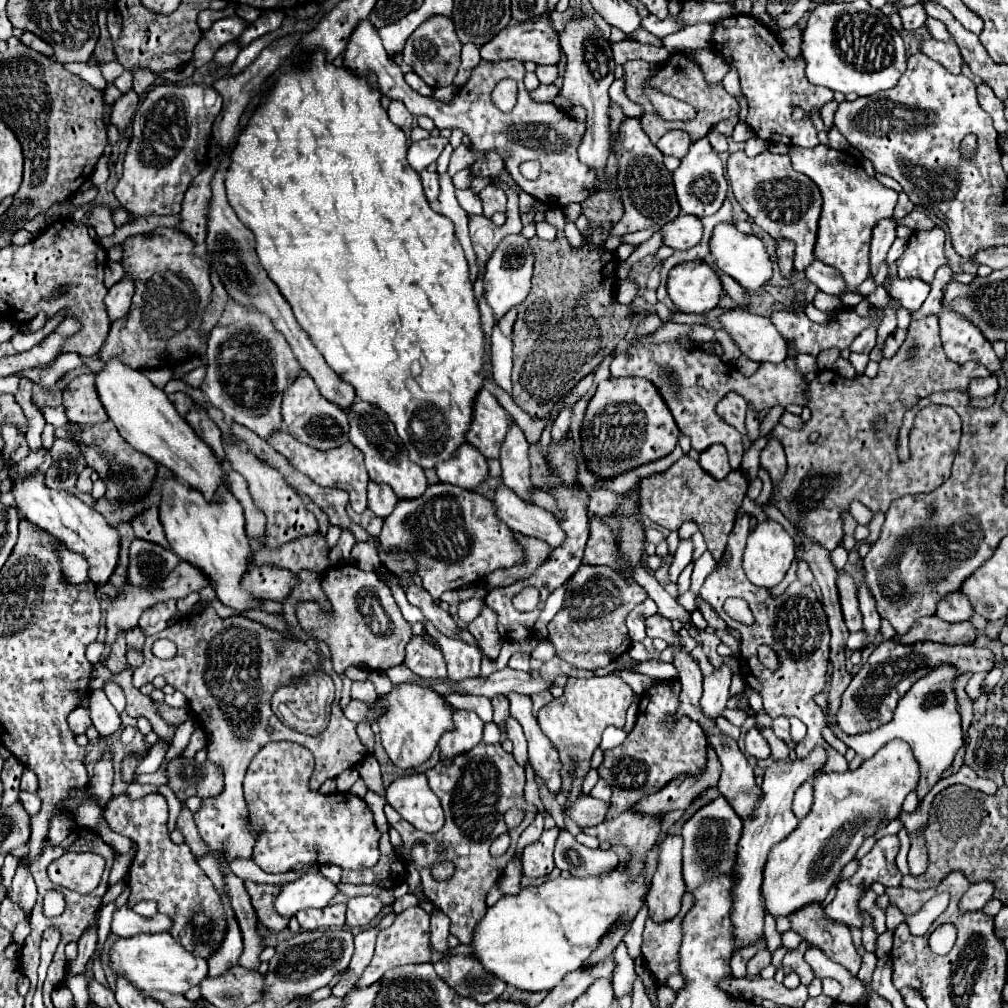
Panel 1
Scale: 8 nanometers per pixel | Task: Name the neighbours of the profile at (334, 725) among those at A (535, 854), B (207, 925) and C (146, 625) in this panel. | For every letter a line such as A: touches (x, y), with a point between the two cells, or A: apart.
A: apart
B: touches (221, 903)
C: touches (156, 633)

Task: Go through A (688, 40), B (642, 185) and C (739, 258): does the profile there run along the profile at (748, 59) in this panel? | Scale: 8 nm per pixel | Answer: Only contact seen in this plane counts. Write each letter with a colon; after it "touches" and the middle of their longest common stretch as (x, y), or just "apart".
A: touches (711, 37)
B: apart
C: apart

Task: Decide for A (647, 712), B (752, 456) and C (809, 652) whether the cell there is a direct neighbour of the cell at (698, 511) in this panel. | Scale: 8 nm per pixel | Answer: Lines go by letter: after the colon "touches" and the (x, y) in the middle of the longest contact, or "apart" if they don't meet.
A: apart
B: touches (745, 475)
C: touches (731, 530)

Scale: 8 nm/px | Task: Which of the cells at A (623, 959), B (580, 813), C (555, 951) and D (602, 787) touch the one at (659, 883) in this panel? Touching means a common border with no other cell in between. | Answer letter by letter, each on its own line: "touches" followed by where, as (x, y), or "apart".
A: apart
B: apart
C: touches (647, 892)
D: apart

